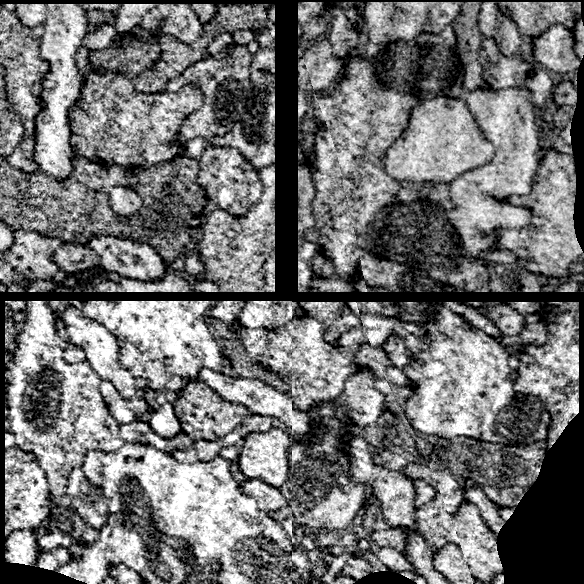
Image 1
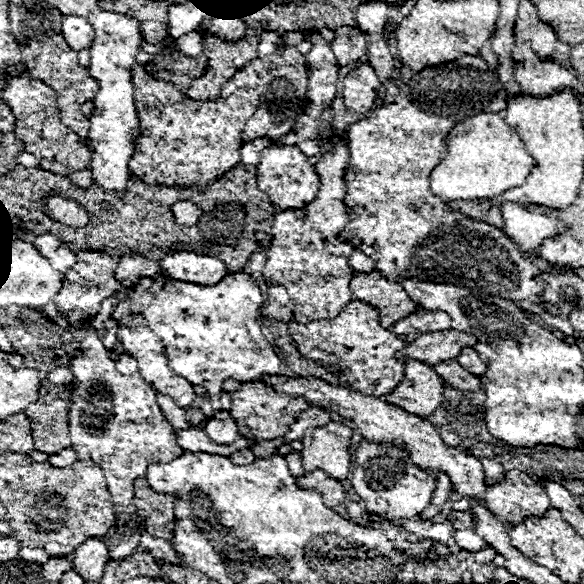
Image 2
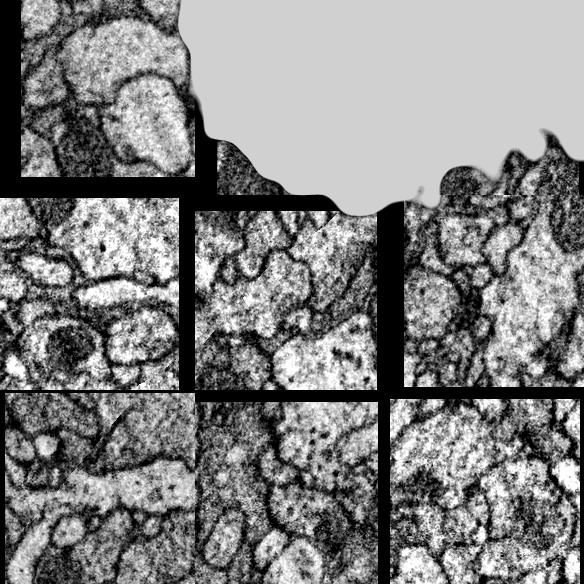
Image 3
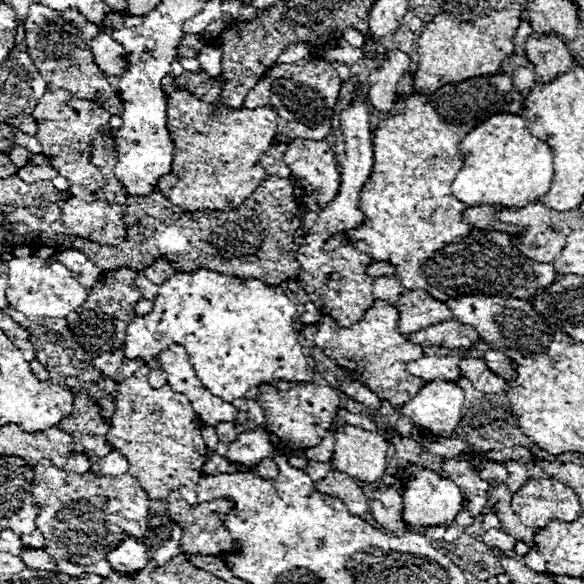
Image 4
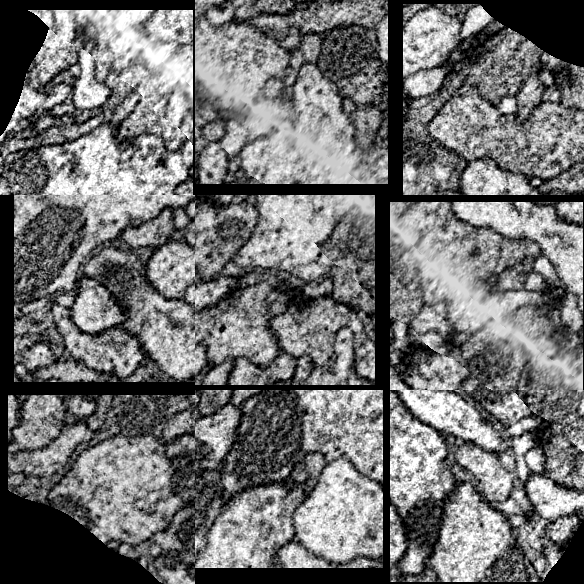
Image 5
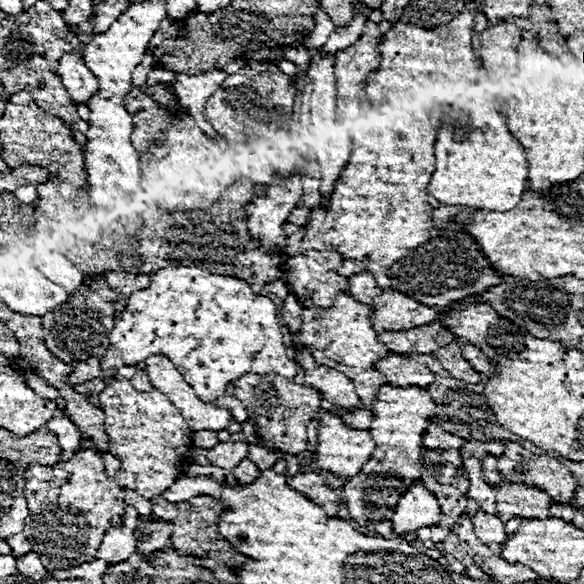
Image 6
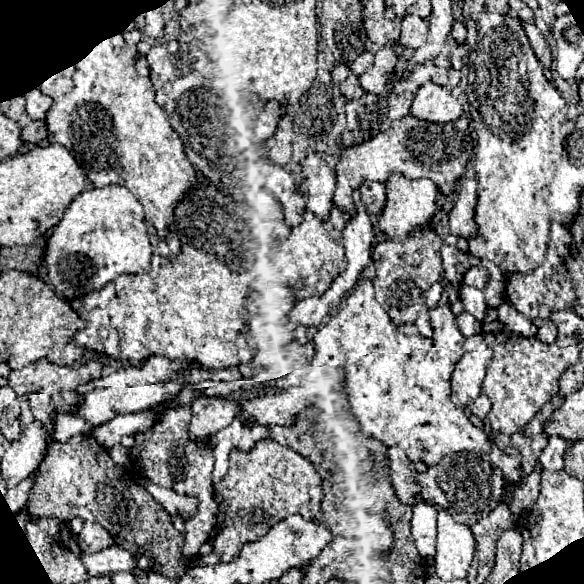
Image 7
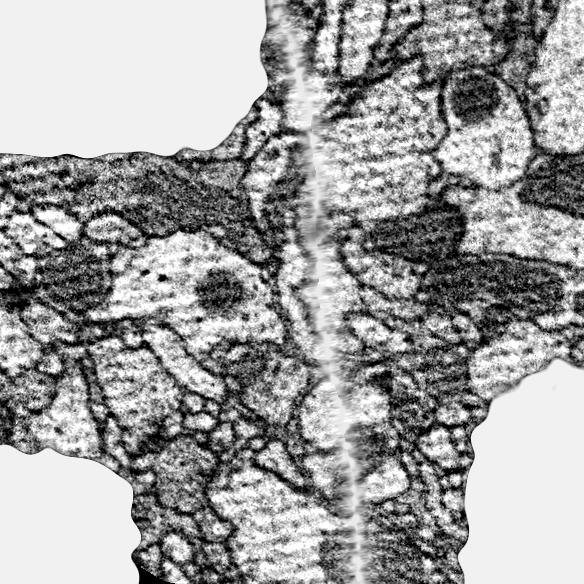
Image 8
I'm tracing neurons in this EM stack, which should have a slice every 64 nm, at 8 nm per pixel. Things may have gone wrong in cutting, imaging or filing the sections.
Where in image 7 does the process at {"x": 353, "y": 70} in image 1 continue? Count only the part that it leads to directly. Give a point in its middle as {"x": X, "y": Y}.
{"x": 187, "y": 305}

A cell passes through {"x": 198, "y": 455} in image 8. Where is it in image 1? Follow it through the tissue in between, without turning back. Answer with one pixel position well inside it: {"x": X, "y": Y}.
{"x": 88, "y": 501}

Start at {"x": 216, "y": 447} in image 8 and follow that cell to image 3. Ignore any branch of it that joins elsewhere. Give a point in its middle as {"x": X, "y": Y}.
{"x": 482, "y": 326}

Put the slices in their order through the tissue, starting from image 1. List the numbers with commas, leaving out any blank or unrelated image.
1, 2, 3, 4, 5, 6, 7, 8

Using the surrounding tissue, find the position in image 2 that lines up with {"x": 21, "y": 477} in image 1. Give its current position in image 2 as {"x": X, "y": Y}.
{"x": 83, "y": 492}

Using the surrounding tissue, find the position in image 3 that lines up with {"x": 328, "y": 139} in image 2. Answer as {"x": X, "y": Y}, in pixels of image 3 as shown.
{"x": 106, "y": 298}

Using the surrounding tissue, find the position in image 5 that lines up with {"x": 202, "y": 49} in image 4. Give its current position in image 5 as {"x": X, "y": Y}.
{"x": 548, "y": 295}

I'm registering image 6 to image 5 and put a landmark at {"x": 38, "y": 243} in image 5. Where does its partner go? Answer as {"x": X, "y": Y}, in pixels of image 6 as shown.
{"x": 384, "y": 583}

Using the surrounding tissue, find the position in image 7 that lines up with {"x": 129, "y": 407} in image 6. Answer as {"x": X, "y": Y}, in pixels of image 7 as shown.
{"x": 510, "y": 403}

